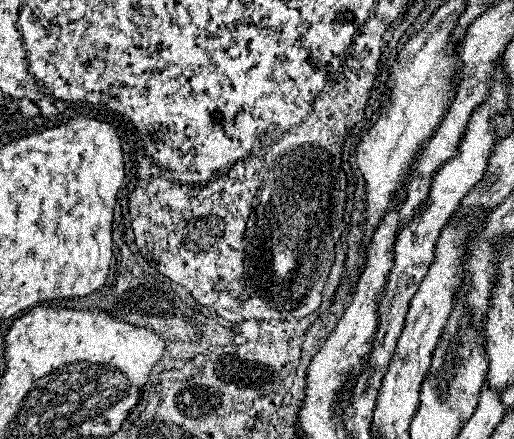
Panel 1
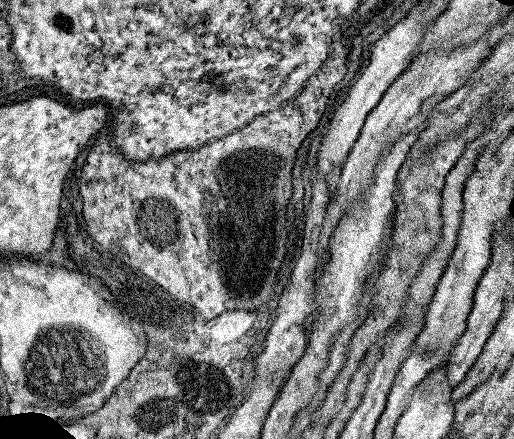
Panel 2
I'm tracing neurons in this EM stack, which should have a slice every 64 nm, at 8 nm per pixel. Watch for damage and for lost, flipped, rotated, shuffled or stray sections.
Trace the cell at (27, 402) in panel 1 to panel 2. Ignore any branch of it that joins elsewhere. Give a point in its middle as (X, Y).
(65, 337)

